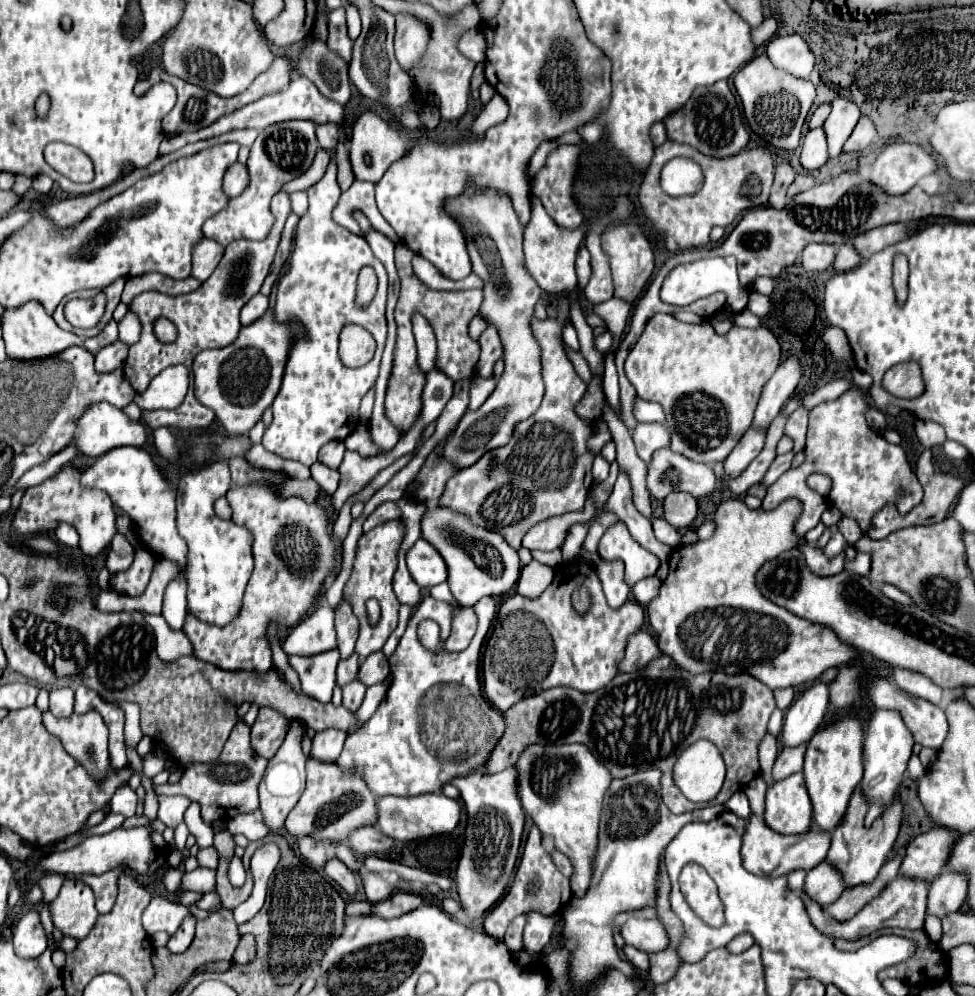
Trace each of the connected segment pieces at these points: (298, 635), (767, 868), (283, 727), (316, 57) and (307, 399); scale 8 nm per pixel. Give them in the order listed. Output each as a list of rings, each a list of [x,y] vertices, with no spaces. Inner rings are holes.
[[[319,606],[303,622],[299,622],[283,640],[283,652],[299,656],[321,654],[333,650],[335,646],[337,642],[333,628],[333,608],[325,606]]]
[[[751,814],[747,826],[745,826],[745,834],[743,834],[743,848],[741,848],[741,856],[743,856],[743,866],[745,870],[757,874],[757,876],[781,876],[781,874],[789,874],[791,870],[803,868],[803,870],[811,870],[815,868],[819,862],[823,862],[827,858],[827,848],[831,844],[831,832],[815,832],[809,830],[805,834],[779,834],[771,828],[767,828],[765,820]]]
[[[259,708],[259,716],[251,726],[251,748],[257,756],[271,758],[279,750],[287,734],[287,718],[271,708]]]
[[[313,40],[295,64],[295,74],[307,76],[323,96],[345,104],[351,98],[351,84],[347,76],[347,66],[339,60],[327,44]]]
[[[331,150],[331,164],[325,176],[309,190],[309,208],[297,224],[295,246],[289,266],[281,274],[277,284],[277,302],[273,316],[279,324],[297,324],[303,328],[289,348],[285,364],[283,384],[273,402],[273,422],[265,430],[263,446],[283,458],[291,458],[311,466],[317,462],[317,452],[331,440],[345,440],[355,424],[361,398],[375,384],[379,374],[379,360],[385,346],[387,322],[387,272],[383,264],[373,256],[367,240],[335,224],[331,212],[339,202],[341,188],[337,184],[335,150]],[[363,266],[373,266],[379,278],[379,288],[367,310],[355,308],[357,274]],[[347,324],[359,324],[371,332],[377,342],[377,350],[371,362],[361,368],[347,368],[337,354],[337,338]]]

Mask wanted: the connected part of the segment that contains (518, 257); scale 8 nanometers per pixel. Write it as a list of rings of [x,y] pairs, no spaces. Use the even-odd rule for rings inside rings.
[[[469,190],[463,196],[449,200],[447,210],[463,226],[473,272],[483,280],[483,304],[477,316],[499,328],[505,360],[505,372],[497,380],[497,388],[479,410],[467,410],[463,414],[455,436],[445,446],[445,456],[451,458],[459,468],[467,468],[475,464],[485,452],[505,446],[511,440],[513,428],[539,408],[543,398],[543,368],[541,348],[531,330],[531,318],[533,308],[541,296],[541,288],[535,284],[535,280],[531,280],[527,268],[523,268],[523,228],[517,222],[511,200],[503,192]]]

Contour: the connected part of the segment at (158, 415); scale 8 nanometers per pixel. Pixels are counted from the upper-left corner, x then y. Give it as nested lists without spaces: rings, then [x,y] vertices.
[[[193,382],[189,386],[189,392],[183,400],[181,406],[173,410],[143,410],[141,420],[151,428],[161,428],[161,426],[173,426],[173,428],[207,428],[213,422],[215,414],[211,408],[199,404],[199,400],[193,396]]]

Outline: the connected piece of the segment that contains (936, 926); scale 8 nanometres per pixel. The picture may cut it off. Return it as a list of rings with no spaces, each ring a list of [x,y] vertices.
[[[932,915],[925,916],[924,929],[929,934],[931,940],[938,943],[942,936],[941,920]]]

